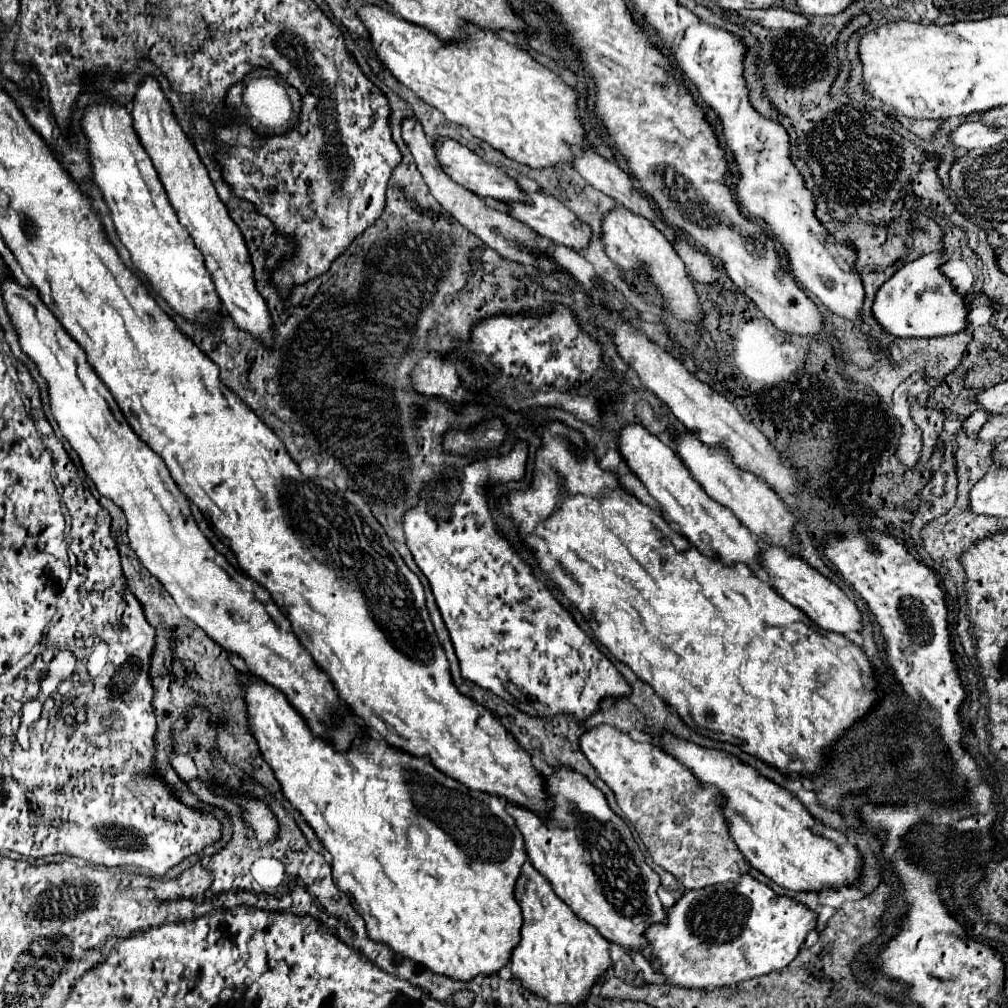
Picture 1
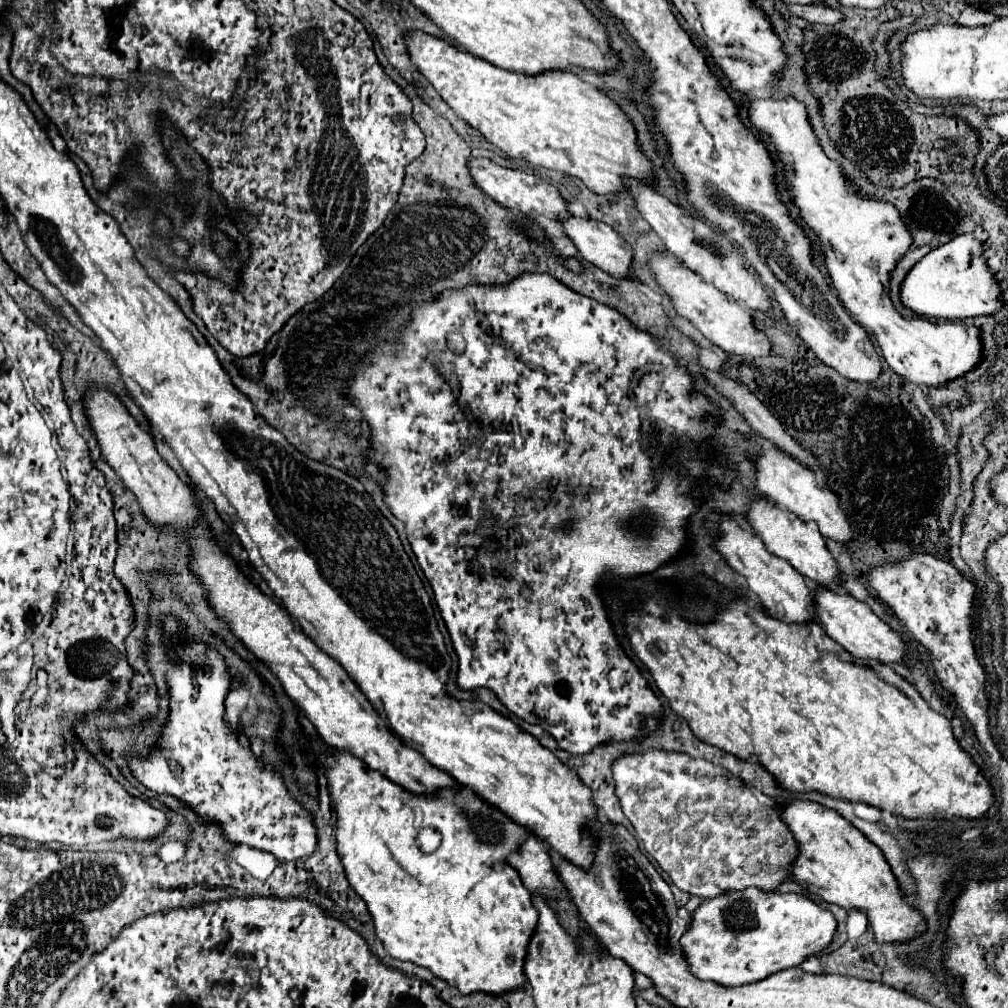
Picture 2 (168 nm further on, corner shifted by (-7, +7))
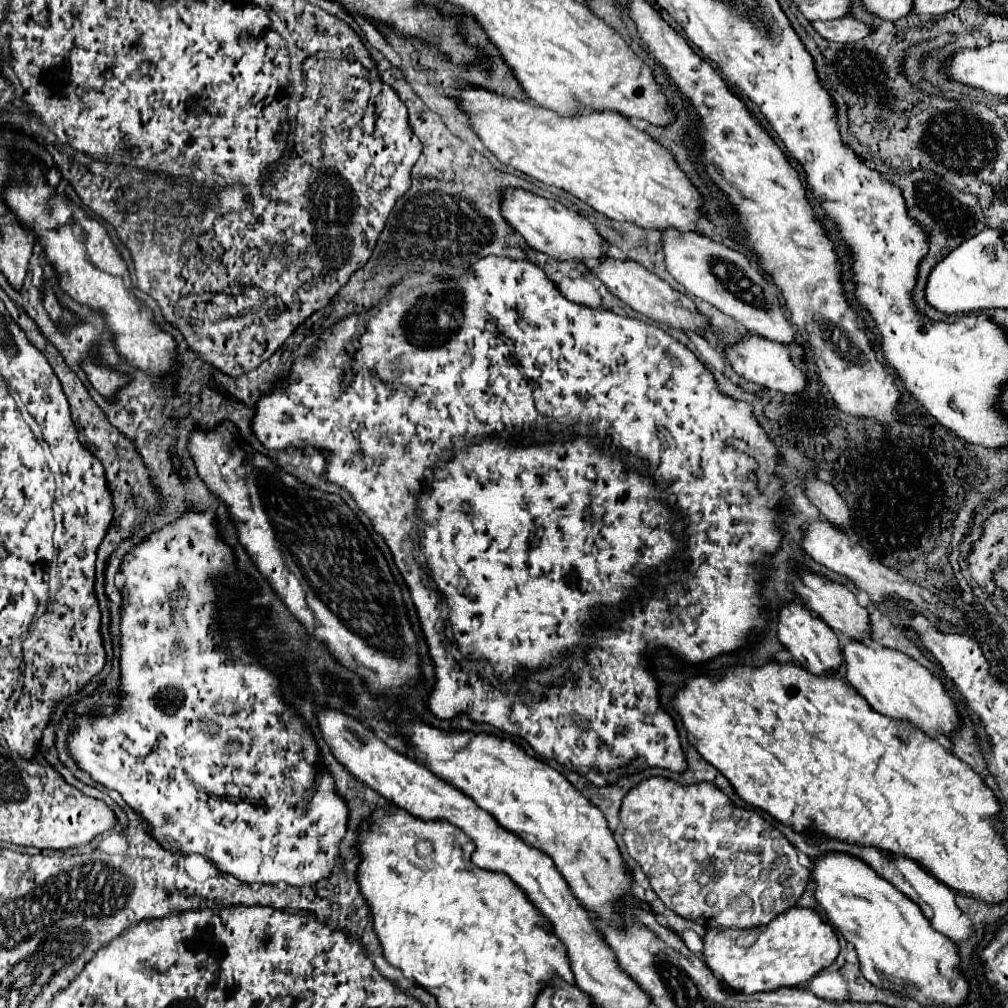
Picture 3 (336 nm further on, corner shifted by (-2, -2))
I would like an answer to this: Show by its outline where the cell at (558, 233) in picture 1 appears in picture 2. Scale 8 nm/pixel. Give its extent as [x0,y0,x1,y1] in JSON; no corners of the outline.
[558,216,632,278]

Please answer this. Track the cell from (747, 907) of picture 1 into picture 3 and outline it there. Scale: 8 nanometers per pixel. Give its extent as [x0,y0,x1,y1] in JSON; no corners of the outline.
[703,907,839,993]

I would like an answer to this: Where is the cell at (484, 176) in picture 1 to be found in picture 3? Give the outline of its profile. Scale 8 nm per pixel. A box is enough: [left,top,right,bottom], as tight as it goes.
[501,189,607,261]

